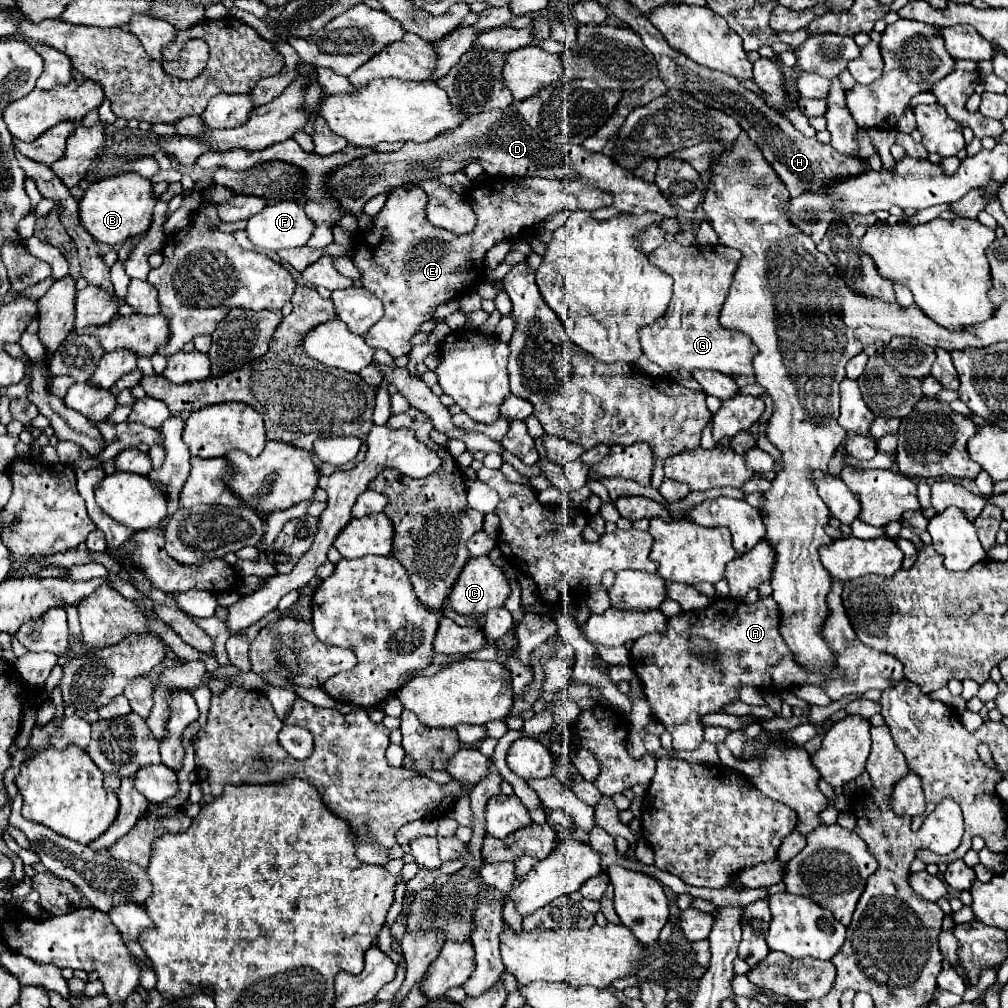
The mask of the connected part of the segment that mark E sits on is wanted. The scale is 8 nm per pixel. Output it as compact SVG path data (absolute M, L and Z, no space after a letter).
M493 177L493 179L487 179L487 185L469 191L467 199L469 199L473 213L477 215L477 225L471 233L457 235L457 233L429 225L429 221L425 219L425 195L421 197L415 191L419 193L421 189L419 187L409 187L409 189L401 187L401 189L395 189L393 193L389 193L385 207L375 217L371 229L367 233L357 231L355 241L353 241L353 247L355 247L353 263L361 271L363 287L369 289L371 293L375 293L385 305L383 317L379 319L379 323L375 323L369 329L369 333L365 335L365 343L369 343L369 347L373 347L373 349L385 349L391 357L401 357L401 355L409 353L411 337L425 321L429 321L433 317L435 307L439 307L441 303L459 299L473 283L479 283L483 279L483 275L479 275L479 273L485 271L483 269L485 253L497 241L519 237L525 229L531 229L533 225L537 225L539 221L543 221L545 217L549 217L561 209L593 211L593 209L613 205L611 193L589 187L585 183L577 183L577 181L541 179L541 177L507 177L505 183L501 185L501 177Z

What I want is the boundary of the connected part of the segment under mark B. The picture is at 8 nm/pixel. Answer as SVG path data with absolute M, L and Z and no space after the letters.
M125 173L115 179L101 179L93 183L83 199L79 201L79 219L81 225L87 229L87 233L97 241L111 247L123 245L129 237L135 237L149 229L153 207L157 199L153 197L153 185L147 179L141 179L139 175Z

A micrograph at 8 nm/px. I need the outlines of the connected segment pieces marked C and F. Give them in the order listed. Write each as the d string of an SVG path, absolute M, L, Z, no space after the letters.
M469 557L453 583L449 605L459 615L485 615L489 609L501 607L509 593L503 571L489 557Z
M269 201L269 205L247 221L249 241L263 251L279 251L283 247L303 247L311 233L313 221L295 201Z

